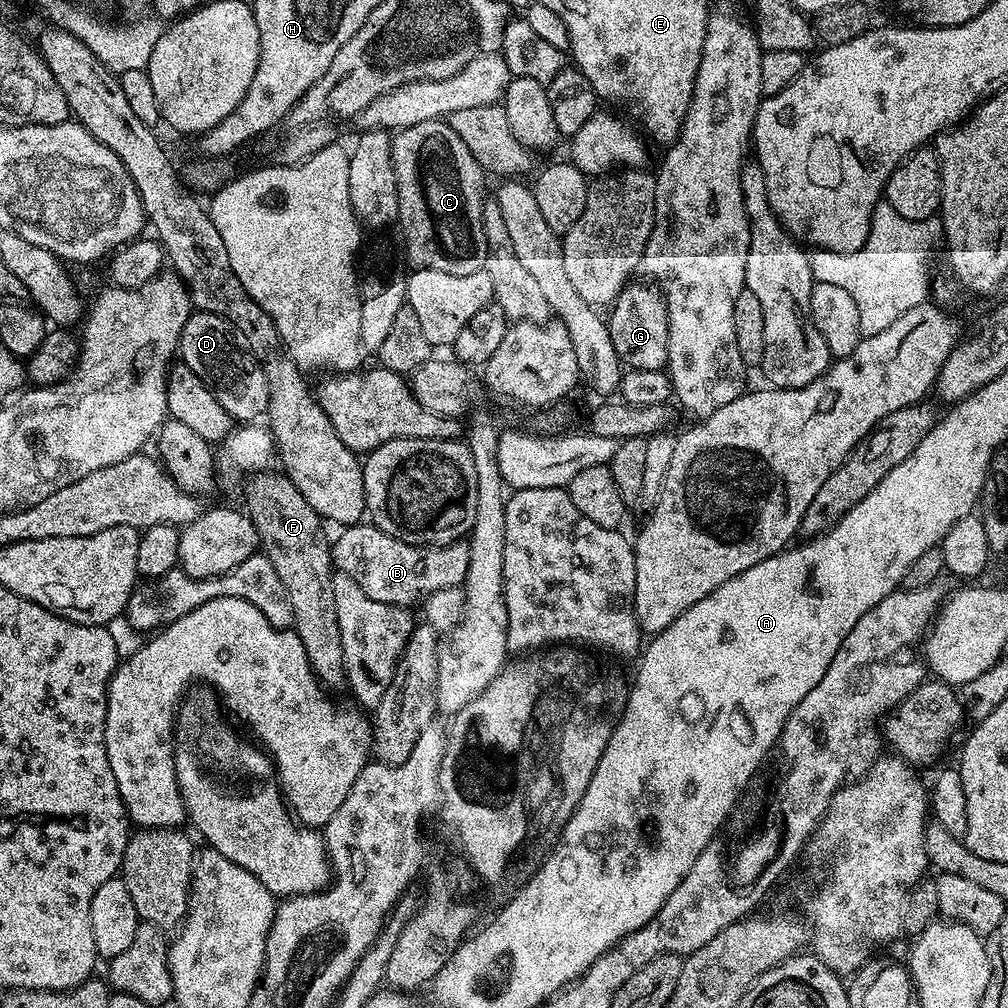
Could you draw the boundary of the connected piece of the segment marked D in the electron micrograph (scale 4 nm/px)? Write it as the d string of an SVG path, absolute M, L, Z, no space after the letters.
M193 311L186 326L182 326L178 356L185 366L198 374L198 378L202 378L214 398L218 398L222 410L226 410L233 421L256 422L267 413L267 382L263 370L237 343L232 328L222 317L215 316L214 313Z

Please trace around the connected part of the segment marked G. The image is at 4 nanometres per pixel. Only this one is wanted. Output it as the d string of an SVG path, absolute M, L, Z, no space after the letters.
M629 282L611 305L606 319L610 330L610 342L614 342L614 350L618 350L618 358L625 369L658 370L668 363L668 311L666 302L659 288L651 282L636 284Z

